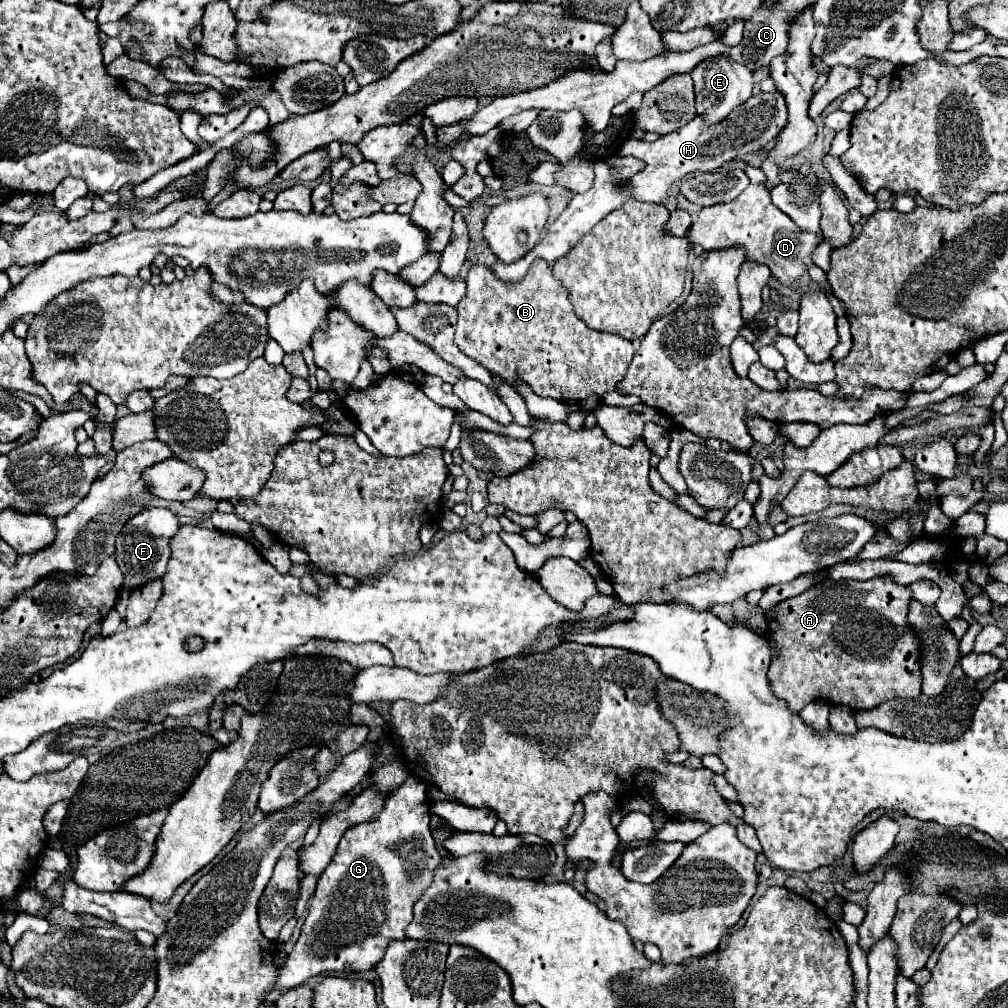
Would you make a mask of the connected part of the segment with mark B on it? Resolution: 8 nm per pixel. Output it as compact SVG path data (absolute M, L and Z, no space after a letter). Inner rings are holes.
M535 259L529 267L527 275L517 281L501 281L493 269L485 263L475 263L467 275L467 295L457 303L457 331L455 345L459 349L469 349L469 357L487 367L491 373L503 377L511 383L515 377L523 379L533 387L533 391L541 397L553 397L559 401L583 401L589 395L601 397L605 391L615 389L635 353L633 343L611 333L599 333L589 329L573 311L567 291L553 277L547 261Z

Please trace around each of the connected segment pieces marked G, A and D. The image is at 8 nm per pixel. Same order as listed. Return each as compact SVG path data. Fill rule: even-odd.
M409 775L407 781L387 797L375 821L353 825L347 829L347 833L343 833L333 861L319 877L307 919L301 927L301 935L279 971L279 985L275 985L275 989L303 985L311 977L317 977L325 971L373 969L381 961L383 951L391 939L407 937L405 927L413 917L413 901L419 897L419 893L423 893L423 889L427 889L435 865L441 863L441 855L429 831L429 811L431 803L427 799L427 783L415 775Z
M873 577L869 581L853 581L853 585L825 581L823 585L811 587L789 601L777 603L771 611L759 609L767 623L763 635L775 649L775 659L767 673L773 693L783 697L795 711L801 711L815 699L823 699L833 705L847 705L853 711L859 711L873 709L891 697L917 697L921 693L919 651L915 635L907 625L909 601L911 591L907 587L897 585L887 577Z
M745 167L745 173L751 179L749 187L731 203L703 207L695 223L689 227L685 239L689 243L703 245L703 249L723 249L731 245L743 245L747 251L747 259L765 263L781 283L795 285L797 279L813 263L811 253L819 245L817 237L813 233L799 231L799 227L771 203L769 193L761 185L765 177L759 167Z

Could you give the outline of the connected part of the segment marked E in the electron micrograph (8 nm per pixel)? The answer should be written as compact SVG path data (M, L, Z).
M717 55L705 59L697 67L693 67L689 75L693 77L695 83L697 115L701 115L707 123L723 121L723 117L727 117L737 105L741 105L743 101L747 101L747 97L751 97L751 89L753 89L751 71L745 65L733 61L729 55Z

